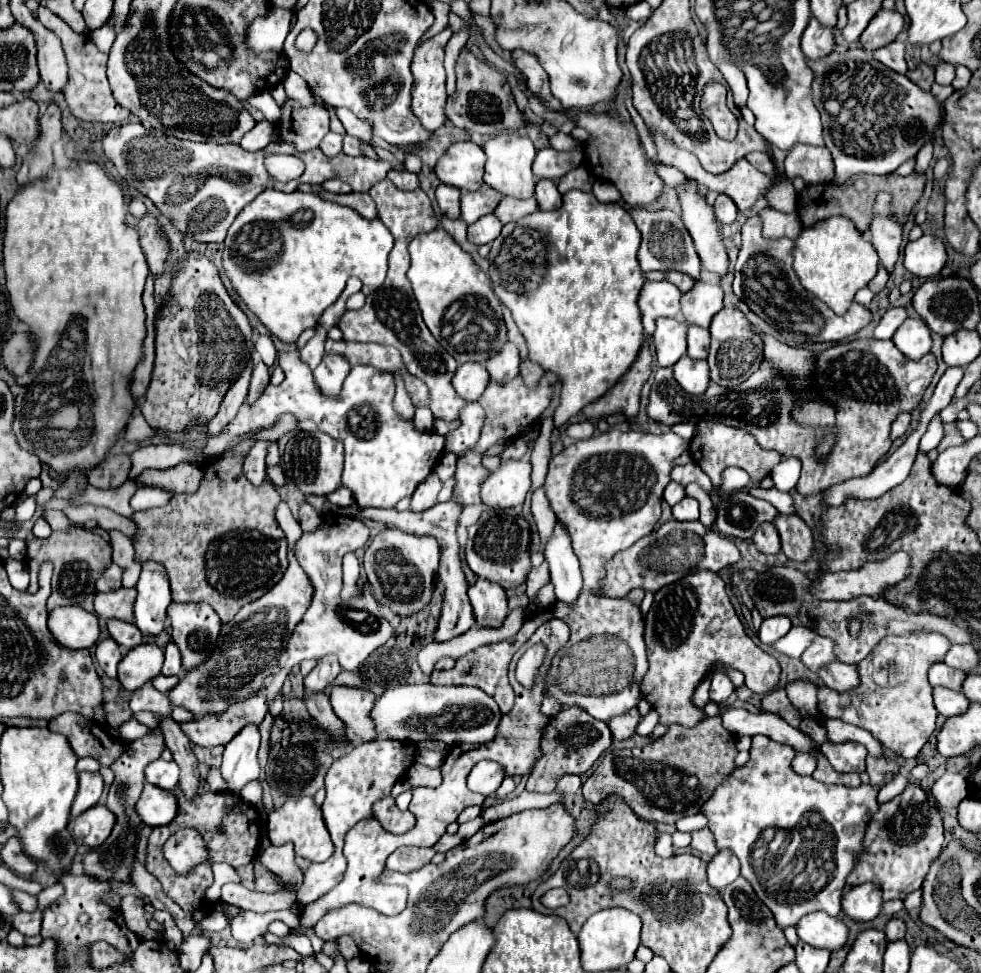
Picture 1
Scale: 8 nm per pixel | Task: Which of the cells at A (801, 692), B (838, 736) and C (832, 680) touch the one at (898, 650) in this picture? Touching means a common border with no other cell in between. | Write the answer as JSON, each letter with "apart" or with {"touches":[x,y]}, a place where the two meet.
{"A":{"touches":[818,704]},"B":{"touches":[858,727]},"C":{"touches":[850,690]}}

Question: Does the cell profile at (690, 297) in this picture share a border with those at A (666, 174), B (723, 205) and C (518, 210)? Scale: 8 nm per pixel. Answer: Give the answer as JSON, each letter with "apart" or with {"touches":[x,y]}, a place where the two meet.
{"A":"apart","B":"apart","C":"apart"}

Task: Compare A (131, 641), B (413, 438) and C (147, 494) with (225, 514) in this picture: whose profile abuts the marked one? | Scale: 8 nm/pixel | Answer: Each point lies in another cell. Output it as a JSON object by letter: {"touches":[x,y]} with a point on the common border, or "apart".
{"A":"apart","B":{"touches":[219,455]},"C":{"touches":[155,507]}}

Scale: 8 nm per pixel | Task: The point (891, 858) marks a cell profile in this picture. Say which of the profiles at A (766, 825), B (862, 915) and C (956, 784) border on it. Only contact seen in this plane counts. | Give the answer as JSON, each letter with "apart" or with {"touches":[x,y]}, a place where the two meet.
{"A":{"touches":[861,846]},"B":{"touches":[874,883]},"C":{"touches":[933,800]}}

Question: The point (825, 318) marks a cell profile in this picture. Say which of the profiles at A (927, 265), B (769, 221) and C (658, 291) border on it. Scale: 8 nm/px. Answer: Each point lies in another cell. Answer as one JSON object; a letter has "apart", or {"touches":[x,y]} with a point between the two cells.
{"A":"apart","B":{"touches":[771,238]},"C":"apart"}

